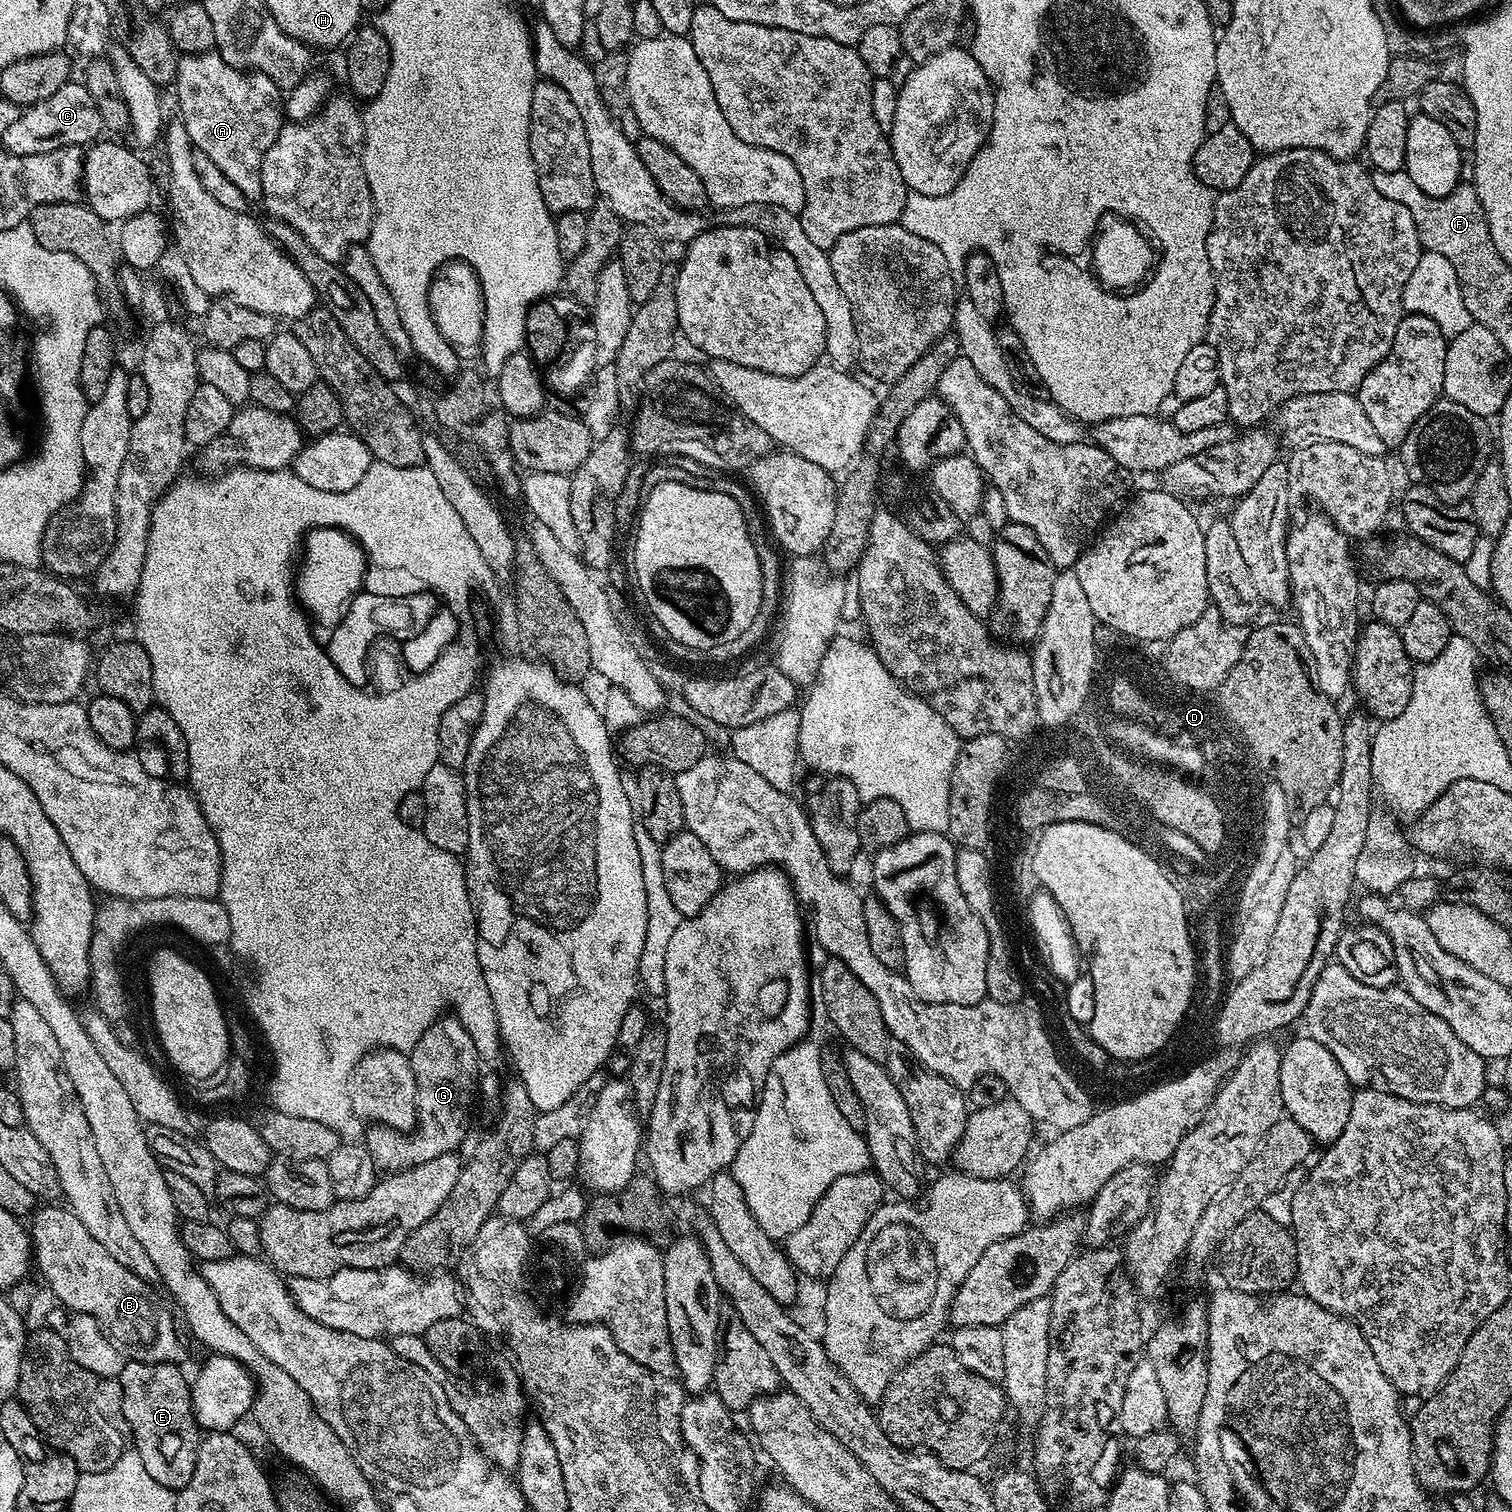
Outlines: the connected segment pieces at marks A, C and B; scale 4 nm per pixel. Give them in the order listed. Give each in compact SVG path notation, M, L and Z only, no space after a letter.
M213 50L194 54L193 56L181 55L176 62L176 104L180 107L179 119L186 126L186 134L190 134L193 148L202 150L242 194L256 198L262 190L262 158L270 146L278 138L282 127L282 90L266 74L255 70L241 70L230 66L220 57L220 53Z
M69 82L62 86L50 98L37 104L29 104L16 117L2 137L3 151L10 154L25 156L26 154L50 154L50 150L58 150L62 146L88 146L101 139L105 131L102 114L98 114L98 106L94 106L94 98L90 98L90 90L86 90L83 83Z
M40 1206L31 1213L30 1235L32 1238L32 1254L35 1271L40 1271L42 1279L48 1283L48 1288L57 1296L59 1303L67 1308L69 1313L90 1314L102 1326L104 1333L112 1340L112 1344L128 1360L150 1362L151 1364L170 1364L179 1361L180 1336L176 1333L176 1324L168 1313L169 1305L156 1297L153 1285L147 1280L138 1278L118 1258L110 1258L110 1253L98 1243L90 1230L78 1222L78 1218L67 1207Z

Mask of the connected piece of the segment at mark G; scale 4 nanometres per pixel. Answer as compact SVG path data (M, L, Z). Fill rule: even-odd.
M452 1014L441 1015L429 1024L411 1050L410 1063L416 1079L415 1128L406 1133L372 1126L362 1137L364 1149L377 1169L388 1174L402 1172L422 1162L430 1162L430 1158L459 1149L468 1132L468 1123L472 1120L472 1095L477 1095L478 1081L482 1075L482 1060L476 1055L474 1040Z

